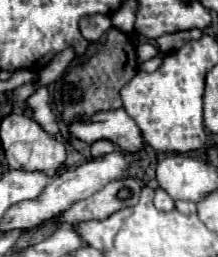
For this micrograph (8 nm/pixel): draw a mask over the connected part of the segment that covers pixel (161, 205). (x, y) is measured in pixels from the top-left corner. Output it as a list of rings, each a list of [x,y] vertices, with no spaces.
[[[157,189],[155,191],[155,207],[159,209],[159,211],[171,211],[173,207],[175,207],[175,203],[173,203],[173,199],[163,191],[163,189]]]

